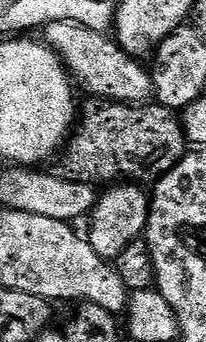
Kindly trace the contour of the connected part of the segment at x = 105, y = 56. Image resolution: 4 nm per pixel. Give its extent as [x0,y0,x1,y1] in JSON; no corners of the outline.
[45,21,155,103]

